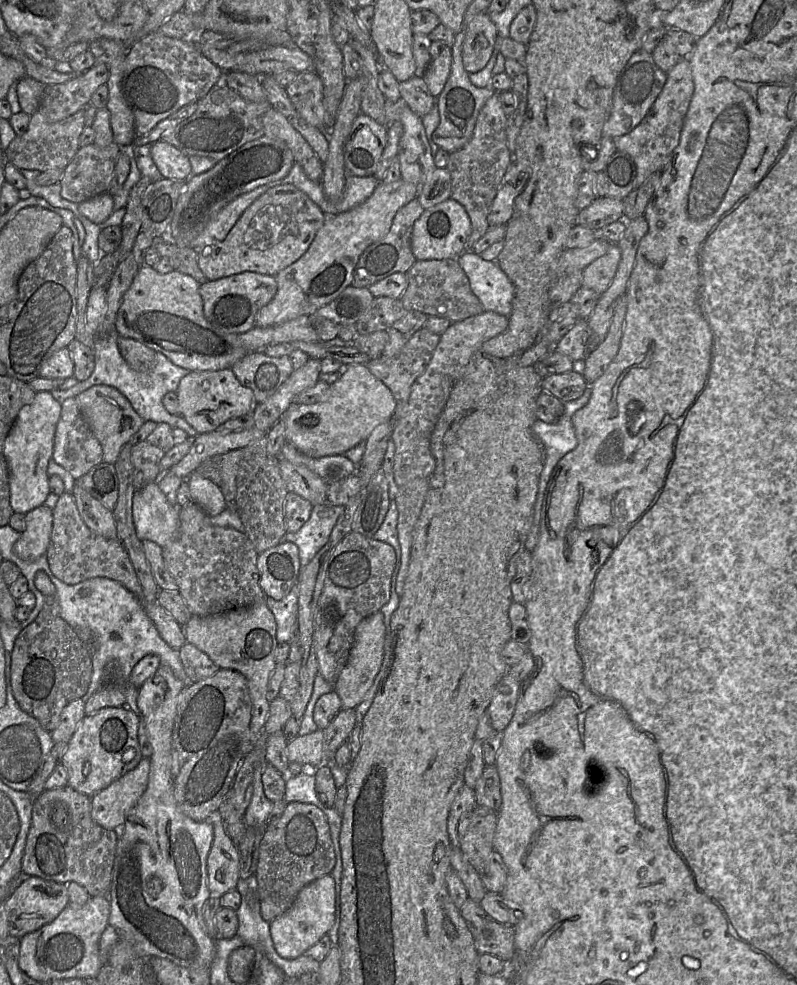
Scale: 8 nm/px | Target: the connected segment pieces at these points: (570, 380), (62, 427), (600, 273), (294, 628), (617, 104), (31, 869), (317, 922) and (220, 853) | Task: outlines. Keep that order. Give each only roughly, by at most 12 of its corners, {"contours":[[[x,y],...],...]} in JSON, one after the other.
{"contours":[[[579,368],[543,379],[544,391],[563,403],[588,386]],[[75,398],[61,404],[52,458],[78,480],[103,461]],[[612,243],[607,253],[583,270],[582,286],[602,295],[621,259]],[[298,580],[286,597],[266,603],[278,643],[298,635]],[[636,51],[618,77],[603,136],[631,132],[666,80],[651,53]],[[69,785],[36,796],[21,873],[107,896],[118,836]],[[323,876],[270,922],[277,953],[295,959],[328,935],[336,884]],[[218,811],[213,842],[208,888],[221,897],[240,879],[239,852]]]}

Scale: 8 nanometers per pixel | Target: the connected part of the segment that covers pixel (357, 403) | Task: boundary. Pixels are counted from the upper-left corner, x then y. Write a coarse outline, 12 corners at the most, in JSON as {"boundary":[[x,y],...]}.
{"boundary":[[348,364],[325,401],[284,413],[286,440],[345,454],[393,420],[391,390]]}

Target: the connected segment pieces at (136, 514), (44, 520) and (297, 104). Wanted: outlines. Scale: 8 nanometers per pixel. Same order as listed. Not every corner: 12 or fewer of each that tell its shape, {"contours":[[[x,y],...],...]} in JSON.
{"contours":[[[158,483],[135,490],[140,540],[164,547],[178,531],[178,509]],[[52,509],[25,514],[26,529],[13,546],[22,560],[46,554]],[[297,73],[285,90],[308,124],[326,129],[323,82]]]}

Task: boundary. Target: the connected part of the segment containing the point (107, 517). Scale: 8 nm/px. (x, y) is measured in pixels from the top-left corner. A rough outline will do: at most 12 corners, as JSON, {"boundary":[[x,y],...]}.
{"boundary":[[75,482],[73,497],[84,523],[118,539],[113,511]]}

